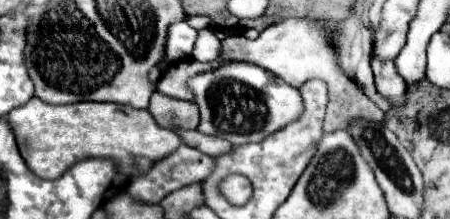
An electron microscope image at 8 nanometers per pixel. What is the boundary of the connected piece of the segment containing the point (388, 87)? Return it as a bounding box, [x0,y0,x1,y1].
[371,59,407,107]

